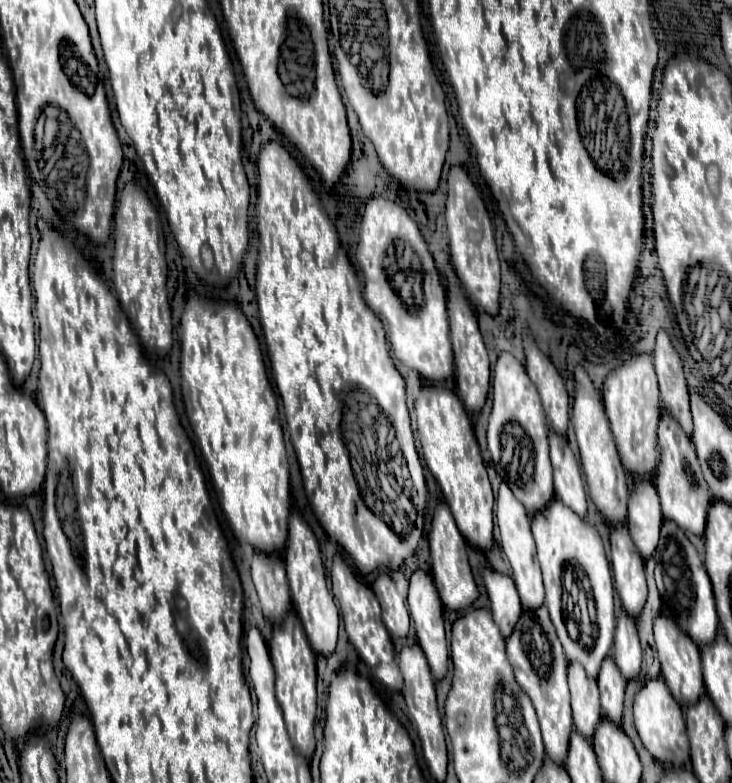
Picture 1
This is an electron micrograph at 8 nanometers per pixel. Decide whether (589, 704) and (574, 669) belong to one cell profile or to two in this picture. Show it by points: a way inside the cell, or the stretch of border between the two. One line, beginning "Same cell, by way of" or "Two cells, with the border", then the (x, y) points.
Same cell, by way of (582, 689)

